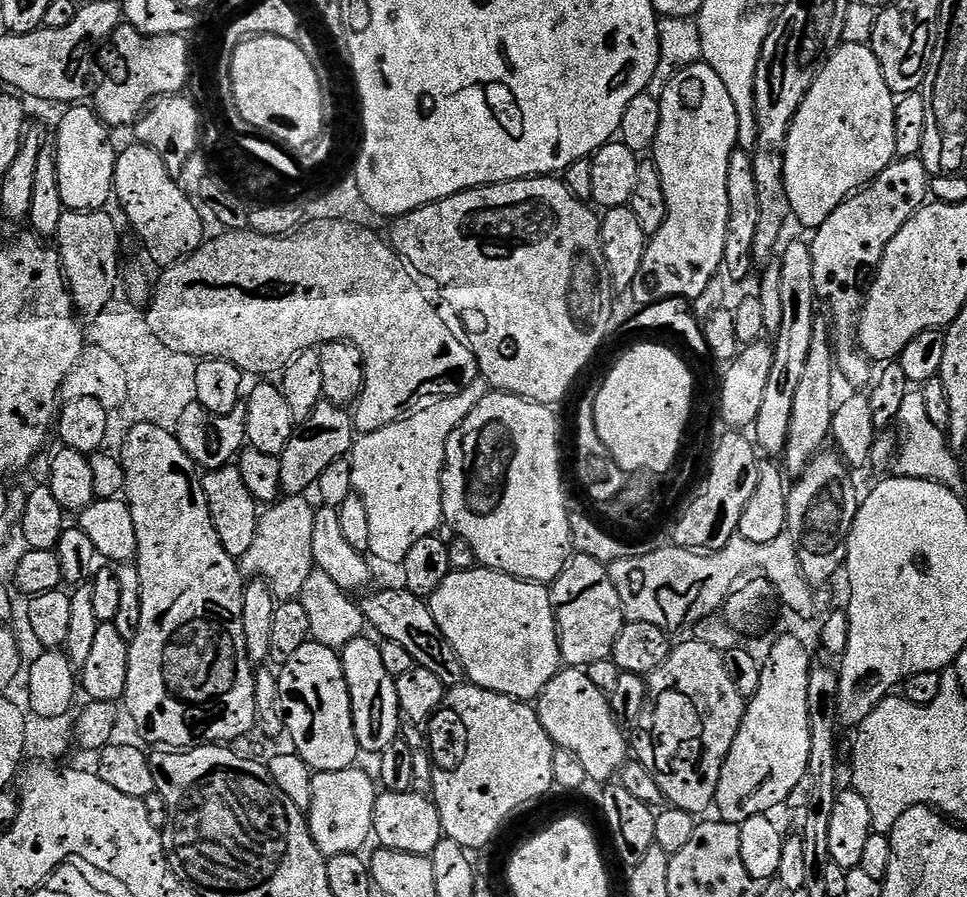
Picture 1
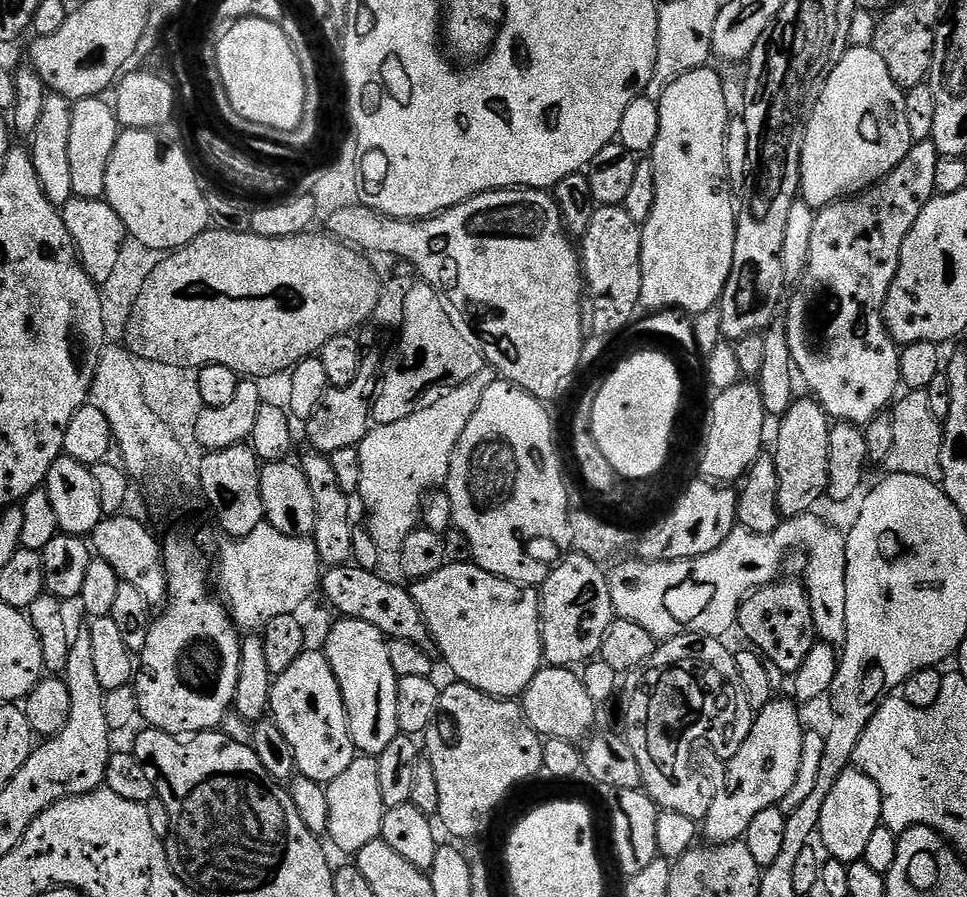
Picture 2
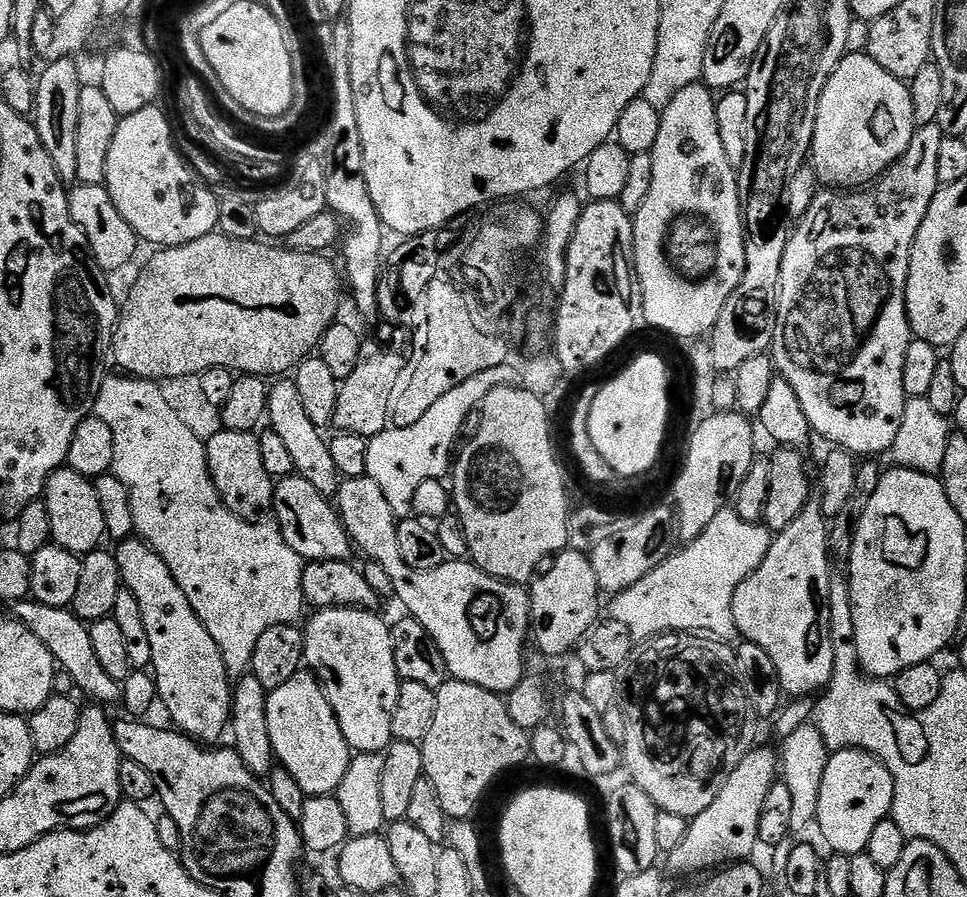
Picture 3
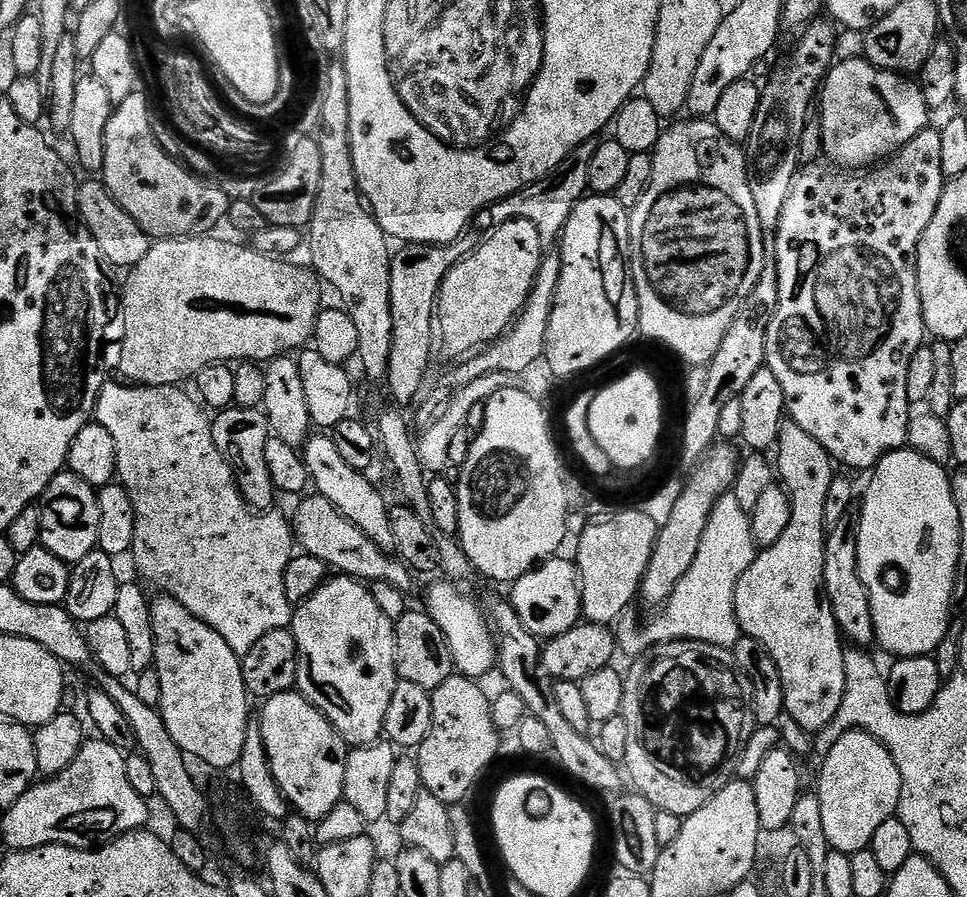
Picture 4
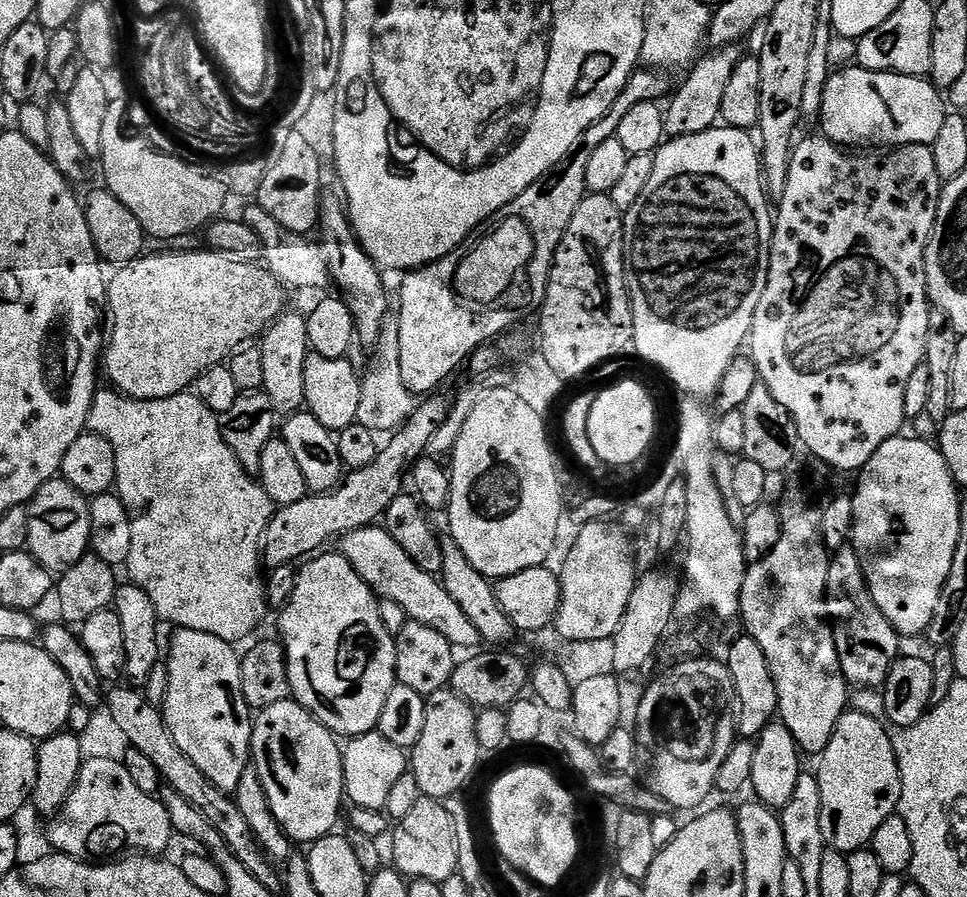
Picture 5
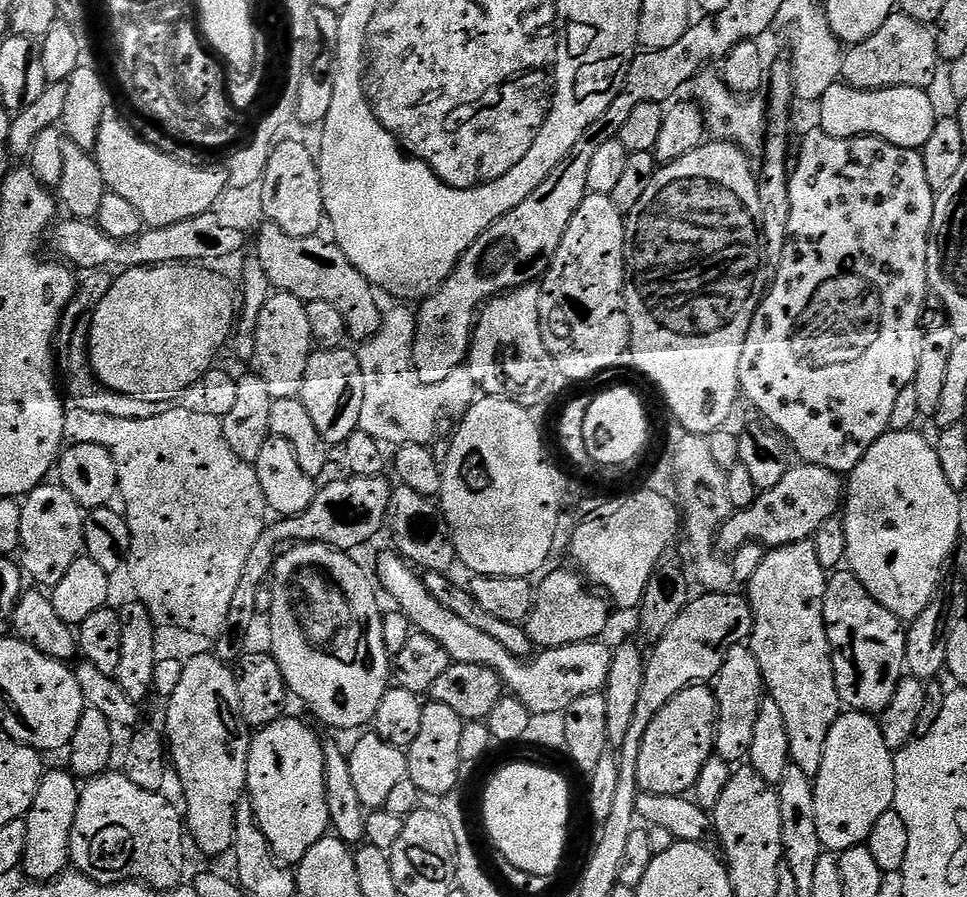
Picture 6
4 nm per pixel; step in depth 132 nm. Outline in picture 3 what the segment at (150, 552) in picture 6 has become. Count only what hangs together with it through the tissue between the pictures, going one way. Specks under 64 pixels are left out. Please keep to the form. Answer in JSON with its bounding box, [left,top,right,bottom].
[94,374,306,682]

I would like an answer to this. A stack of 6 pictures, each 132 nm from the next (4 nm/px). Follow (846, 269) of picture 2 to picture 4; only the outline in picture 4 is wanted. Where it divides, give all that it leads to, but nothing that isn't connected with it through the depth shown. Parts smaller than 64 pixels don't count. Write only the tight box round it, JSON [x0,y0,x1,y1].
[764,127,946,470]

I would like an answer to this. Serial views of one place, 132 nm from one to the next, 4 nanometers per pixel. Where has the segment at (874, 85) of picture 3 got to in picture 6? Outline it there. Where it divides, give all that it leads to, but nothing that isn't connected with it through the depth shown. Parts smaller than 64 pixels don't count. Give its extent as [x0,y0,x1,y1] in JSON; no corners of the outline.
[819,82,938,150]

